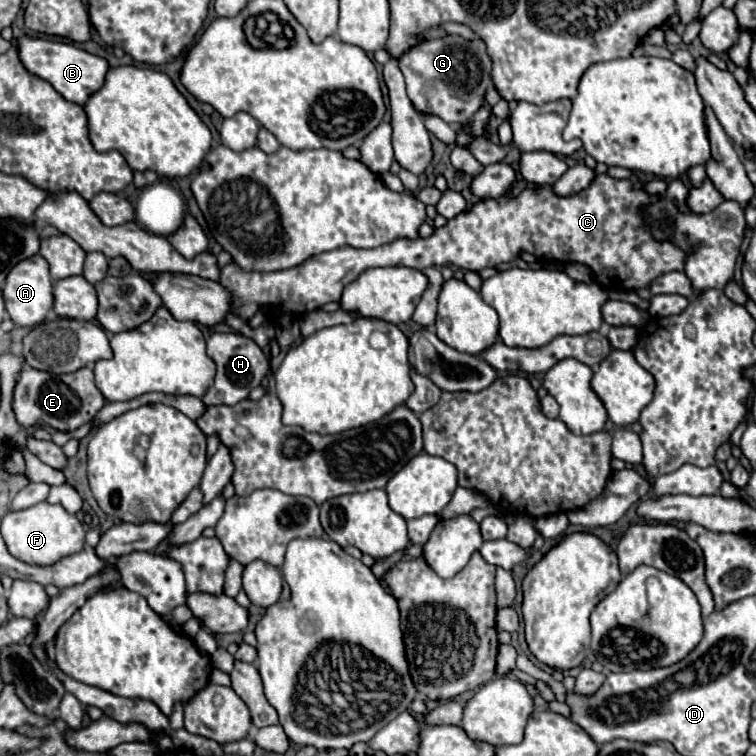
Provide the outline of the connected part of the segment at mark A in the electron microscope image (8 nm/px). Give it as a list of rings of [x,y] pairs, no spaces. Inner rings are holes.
[[[35,255],[35,257],[29,257],[29,259],[17,263],[7,275],[7,281],[3,287],[3,297],[5,297],[7,313],[15,325],[35,327],[37,323],[41,323],[47,317],[47,313],[53,309],[53,281],[49,275],[47,261],[41,255]]]

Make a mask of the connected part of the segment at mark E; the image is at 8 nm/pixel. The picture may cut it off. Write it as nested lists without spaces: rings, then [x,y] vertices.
[[[27,365],[13,393],[13,409],[15,409],[17,421],[23,427],[45,423],[57,431],[75,431],[81,425],[89,423],[103,405],[105,405],[105,399],[95,385],[91,367],[83,367],[67,375],[53,375],[53,373],[43,373],[39,369],[31,369]]]

